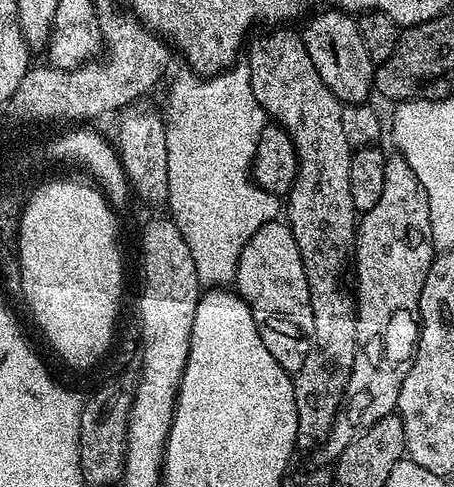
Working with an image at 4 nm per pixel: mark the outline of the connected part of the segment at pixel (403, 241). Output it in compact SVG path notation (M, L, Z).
M390 156L384 168L384 192L380 204L365 211L356 226L352 270L358 273L356 290L374 290L380 300L400 300L404 306L420 300L428 268L436 251L432 240L432 220L428 216L428 196L416 180L416 172L401 156Z

